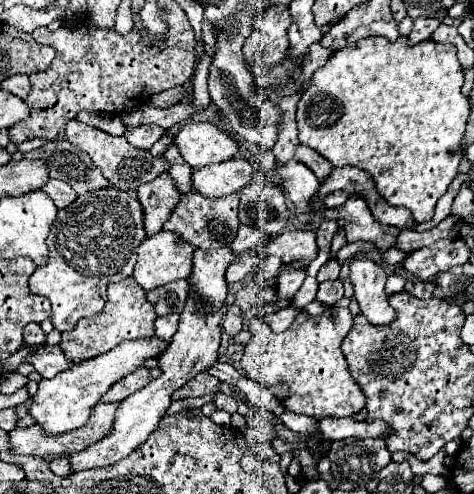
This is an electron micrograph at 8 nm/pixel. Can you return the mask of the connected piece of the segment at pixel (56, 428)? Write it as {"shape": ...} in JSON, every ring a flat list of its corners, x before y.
{"shape":[[150,338,150,340,130,340,130,342,120,342,114,350,100,354,92,360,78,362,72,368,64,370,62,374,56,374,52,380,40,380,38,382,38,392,32,398,30,406,30,416,36,418,36,422,44,428,48,434,64,434,70,430,76,430,84,426,94,410,94,406,100,402,102,394,110,386,114,386,118,380,126,378,132,374,136,368,144,366,148,358,158,354,158,350,166,350,168,342,162,342,160,338]]}

